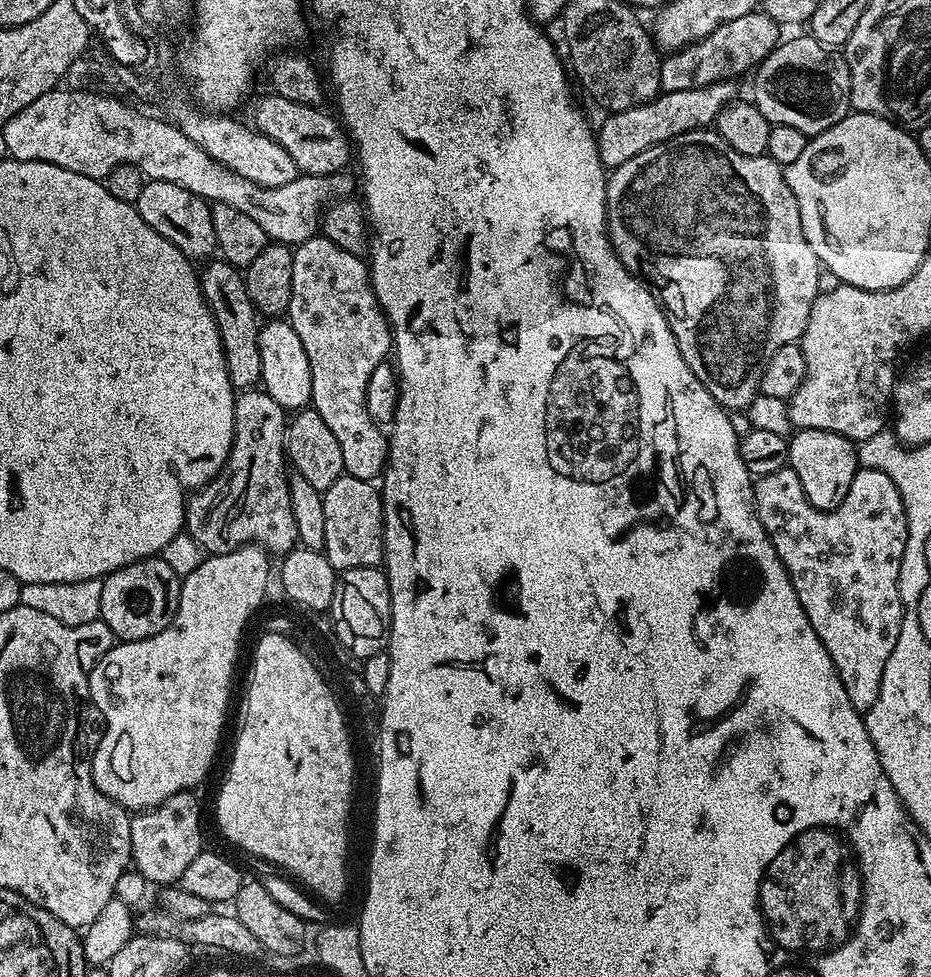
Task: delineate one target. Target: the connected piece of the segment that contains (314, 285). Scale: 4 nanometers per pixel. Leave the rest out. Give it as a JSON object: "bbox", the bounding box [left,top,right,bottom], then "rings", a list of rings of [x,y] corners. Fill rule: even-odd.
{"bbox":[286,234,393,481],"rings":[[[322,234],[295,245],[292,257],[294,282],[286,319],[294,334],[298,334],[302,350],[306,350],[306,358],[310,362],[311,407],[322,414],[322,422],[330,426],[338,447],[342,449],[345,473],[354,478],[375,481],[388,462],[388,438],[381,425],[375,424],[366,410],[366,382],[370,382],[374,366],[385,363],[393,351],[392,329],[388,327],[388,320],[376,300],[372,277],[367,263],[361,257],[342,250],[342,246],[334,246],[334,242],[330,242]]]}

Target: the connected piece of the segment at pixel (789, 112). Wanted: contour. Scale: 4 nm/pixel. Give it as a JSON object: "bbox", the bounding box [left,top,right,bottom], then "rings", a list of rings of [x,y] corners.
{"bbox":[751,34,850,138],"rings":[[[810,34],[796,36],[793,40],[785,39],[777,44],[775,50],[755,69],[752,80],[751,103],[768,119],[769,124],[794,126],[794,130],[802,130],[809,138],[817,136],[822,130],[834,126],[843,116],[848,115],[850,102],[850,70],[843,55],[833,49],[819,44]]]}

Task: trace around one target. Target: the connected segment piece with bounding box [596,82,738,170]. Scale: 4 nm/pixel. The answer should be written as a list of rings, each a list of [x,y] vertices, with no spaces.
[[[725,82],[690,90],[661,91],[650,102],[605,115],[604,125],[596,132],[598,154],[605,169],[611,170],[622,166],[622,162],[630,162],[634,154],[642,154],[642,150],[650,150],[650,146],[658,146],[675,136],[699,132],[715,125],[716,115],[737,99],[736,86],[735,83]]]

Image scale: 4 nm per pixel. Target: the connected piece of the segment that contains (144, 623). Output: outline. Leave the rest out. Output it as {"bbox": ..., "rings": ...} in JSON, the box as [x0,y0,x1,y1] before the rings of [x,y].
{"bbox":[100,558,182,641],"rings":[[[149,558],[128,564],[124,568],[119,568],[117,572],[108,573],[103,577],[103,581],[100,619],[106,622],[106,626],[110,626],[113,637],[117,641],[150,638],[154,634],[166,630],[168,623],[176,617],[182,580],[181,577],[174,574],[174,570],[170,570],[170,566],[166,566],[166,562],[162,558]]]}

